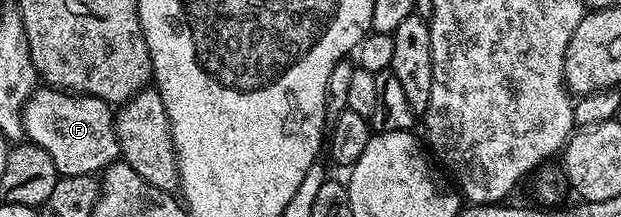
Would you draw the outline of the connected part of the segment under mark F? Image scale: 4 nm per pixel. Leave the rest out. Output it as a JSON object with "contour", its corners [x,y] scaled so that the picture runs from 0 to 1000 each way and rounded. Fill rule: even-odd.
{"contour":[[[68,392],[53,419],[37,498],[40,636],[69,682],[89,751],[93,806],[155,806],[190,742],[195,687],[182,548],[185,507],[177,475],[145,433],[114,433]]]}

